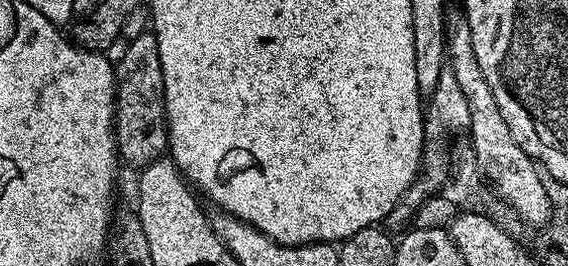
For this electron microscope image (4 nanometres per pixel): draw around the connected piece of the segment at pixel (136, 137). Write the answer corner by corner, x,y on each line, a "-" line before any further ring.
146,30
140,36
135,36
127,44
127,49
123,52
119,64
114,65
115,69
115,142
119,150
120,157
127,160
141,170
147,164
160,159
168,151
169,141
167,138
167,107
163,99
165,98
165,82
161,74
161,58
159,57
159,47
154,31

